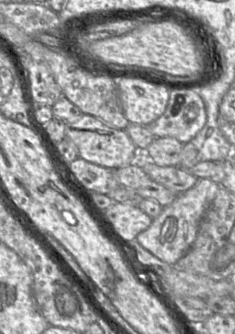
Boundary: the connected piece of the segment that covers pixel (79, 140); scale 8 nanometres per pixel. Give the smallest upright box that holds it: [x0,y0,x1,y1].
[65,114,141,170]

